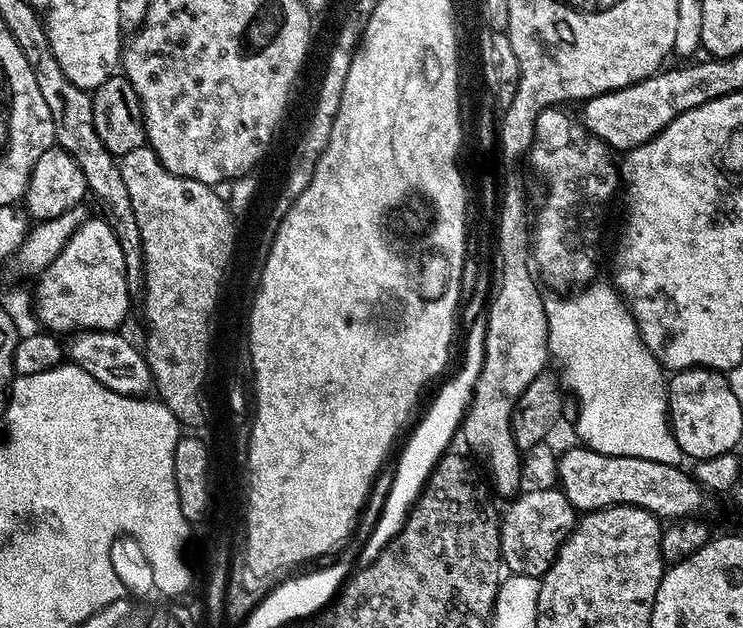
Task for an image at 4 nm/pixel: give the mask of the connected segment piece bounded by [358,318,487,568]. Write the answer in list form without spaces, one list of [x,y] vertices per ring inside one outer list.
[[[480,318],[473,322],[472,329],[468,332],[468,341],[464,344],[464,361],[461,362],[456,377],[445,382],[444,389],[433,398],[428,413],[421,418],[420,425],[413,430],[408,445],[401,450],[400,461],[394,464],[393,485],[390,486],[381,516],[378,518],[377,524],[373,526],[373,530],[360,552],[358,559],[360,568],[370,566],[374,562],[374,558],[378,558],[378,554],[382,554],[385,546],[400,533],[400,528],[408,518],[408,512],[416,503],[420,493],[424,491],[424,485],[428,482],[428,476],[432,473],[433,466],[439,462],[441,456],[449,451],[448,443],[451,442],[452,435],[456,436],[461,427],[464,415],[468,411],[468,405],[472,401],[472,392],[478,382],[479,372],[482,370],[486,330],[487,319]]]

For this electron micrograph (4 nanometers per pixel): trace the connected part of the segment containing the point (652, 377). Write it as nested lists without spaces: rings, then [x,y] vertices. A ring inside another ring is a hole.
[[[589,283],[575,294],[556,294],[544,301],[548,319],[548,351],[560,367],[562,384],[576,395],[580,413],[576,416],[576,432],[587,447],[611,456],[633,456],[650,462],[679,465],[682,453],[672,433],[668,418],[668,380],[665,369],[645,346],[623,296],[615,287]]]

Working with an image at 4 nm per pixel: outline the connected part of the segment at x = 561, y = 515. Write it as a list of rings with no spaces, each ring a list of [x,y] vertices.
[[[529,487],[509,503],[500,525],[500,558],[503,567],[513,576],[535,576],[547,572],[556,561],[568,535],[578,523],[578,510],[559,487],[540,489]]]

